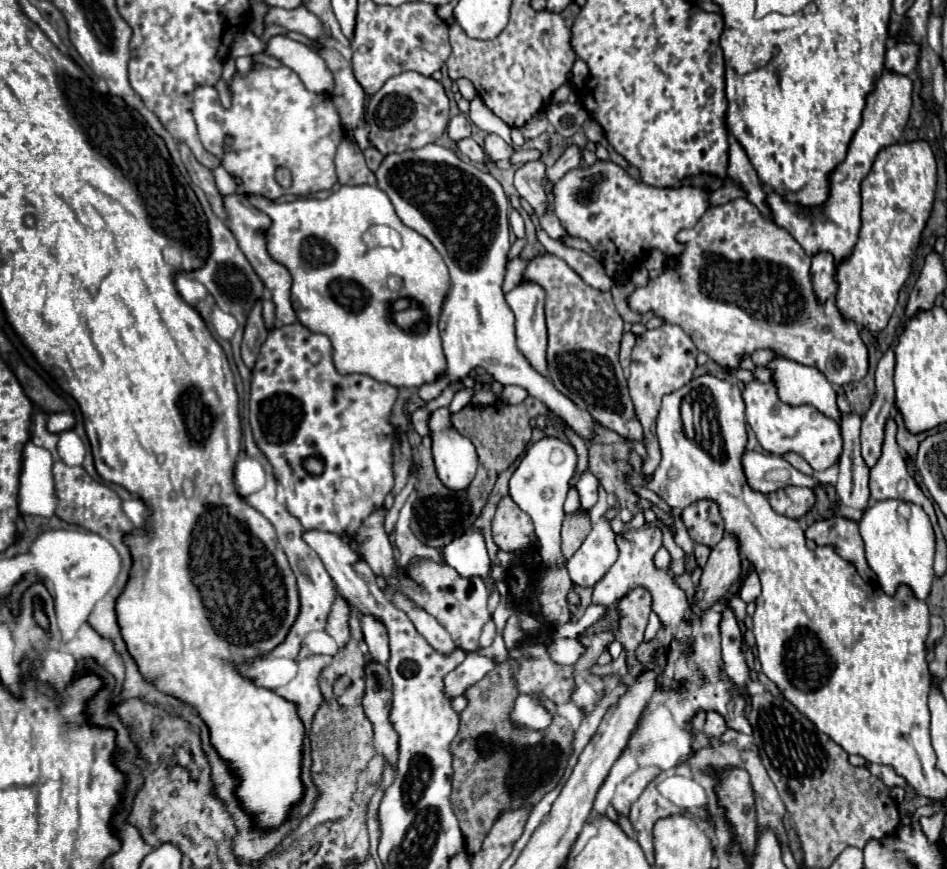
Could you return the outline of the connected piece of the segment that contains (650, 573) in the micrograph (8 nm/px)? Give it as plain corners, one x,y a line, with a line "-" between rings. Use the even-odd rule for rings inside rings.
648,525
640,527
640,529
630,529
624,531
616,537
618,543
618,551
620,557
618,561
610,567
610,571
596,583
594,587
594,603
600,605
614,605
616,599
620,599
622,595
626,595
630,589
636,587
646,587
652,593
652,609
658,613
660,623
668,629
672,629
672,637
676,643
688,645
690,637
692,637
692,627
698,621
698,615
692,611
690,603
686,601
684,591
674,583
674,577
668,571
656,569
652,563
654,553
662,547
662,533
660,529
652,529

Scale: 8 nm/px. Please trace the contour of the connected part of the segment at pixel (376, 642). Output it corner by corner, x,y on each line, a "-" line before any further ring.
364,615
362,617
362,633
364,633
364,641
370,649
372,659
386,665
390,653
388,653
388,633
386,633
384,625
378,619

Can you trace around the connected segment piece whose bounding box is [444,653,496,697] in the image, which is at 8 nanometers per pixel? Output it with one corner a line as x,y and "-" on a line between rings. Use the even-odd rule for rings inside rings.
468,653
466,659
452,673
448,673
448,677
444,677
444,693
448,693
448,697
458,697
466,693
468,687
478,683
494,667
496,663
492,659

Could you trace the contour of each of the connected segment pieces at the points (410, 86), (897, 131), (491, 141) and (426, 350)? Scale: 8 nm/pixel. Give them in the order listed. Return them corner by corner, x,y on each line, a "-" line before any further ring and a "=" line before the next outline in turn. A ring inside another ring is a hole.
404,71
388,79
368,101
366,121
370,125
370,143
384,155
436,143
446,131
448,113
450,103
440,81
416,71
=
884,71
882,77
876,81
874,91
866,97
866,107
862,113
862,125
856,129
846,159
830,173
828,177
828,199
820,207
804,207
792,205
784,201
776,191
768,191
766,205
774,217
774,223
786,229
808,255
816,255
820,251
828,251
834,255
836,263
846,259
856,245
858,231
860,231
860,183
868,175
872,161
880,153
880,149
894,145
902,139
904,127
910,117
912,107
912,81
904,75
896,75
=
488,135
484,149
486,149
488,157
494,159
494,161
510,159
510,157
516,153
516,149
514,149
512,145
508,145
508,143
506,143
502,137
498,137
498,135
=
372,185
339,187
338,190
299,196
292,203
266,201
262,211
272,219
272,227
266,233
268,253
278,263
286,265
292,275
292,307
298,321
310,331
330,337
334,347
334,365
342,375
364,373
380,383
406,389
434,383
446,375
446,357
442,353
438,317
450,285
448,269
432,243
398,219
388,195
382,189
-
372,223
396,229
402,237
402,251
384,247
384,259
366,257
368,247
362,241
362,233
-
310,237
336,243
336,261
332,265
314,267
304,257
302,245
-
332,279
354,279
360,283
372,295
368,305
360,311
350,311
338,305
328,291
-
400,297
418,303
422,319
428,321
426,331
404,331
392,321
390,307

